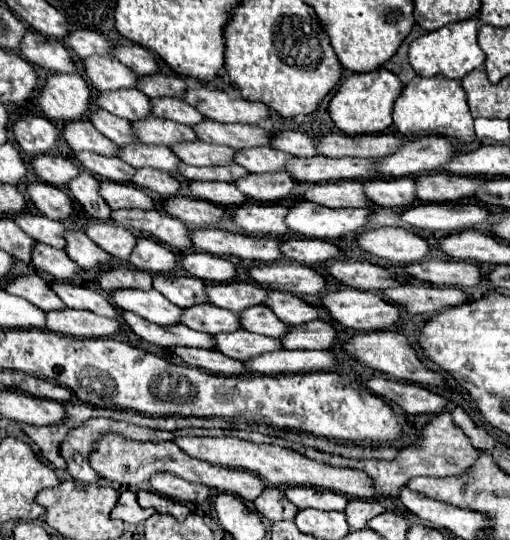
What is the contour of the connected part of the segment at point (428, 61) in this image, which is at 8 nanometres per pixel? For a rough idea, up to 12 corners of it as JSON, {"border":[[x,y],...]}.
{"border":[[478,21],[448,23],[408,47],[420,77],[462,79],[484,65]]}

